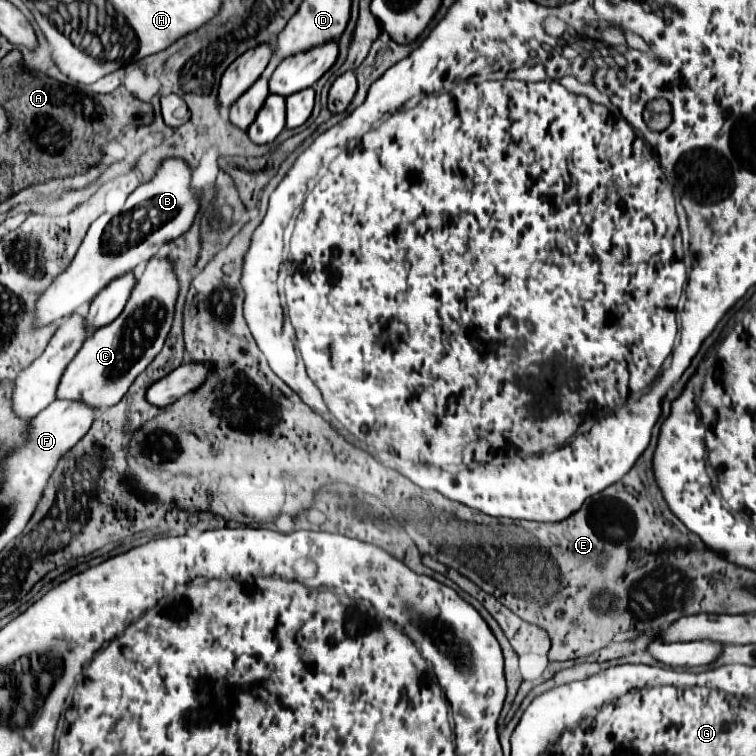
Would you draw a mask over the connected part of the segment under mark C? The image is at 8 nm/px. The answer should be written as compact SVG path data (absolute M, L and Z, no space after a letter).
M165 255L151 259L139 275L123 313L113 323L93 331L67 365L57 387L57 399L83 401L95 411L105 411L107 407L119 403L135 377L145 371L145 367L161 351L173 323L177 291L179 283L171 261Z

